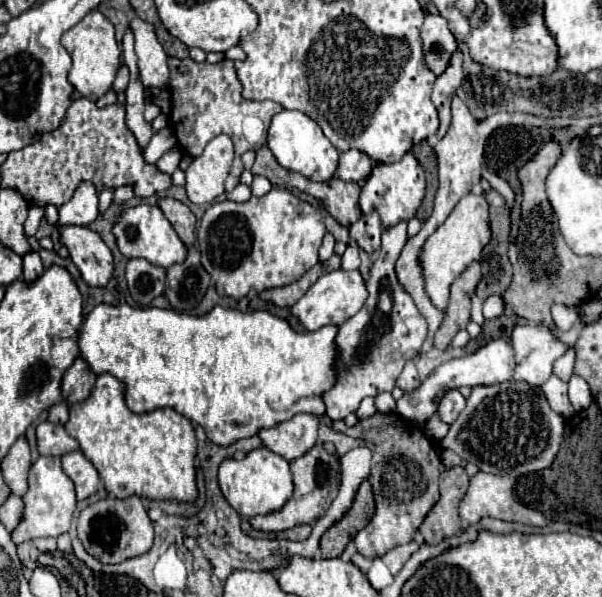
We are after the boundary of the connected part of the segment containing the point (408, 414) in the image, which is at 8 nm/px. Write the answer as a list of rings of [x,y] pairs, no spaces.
[[[495,338],[495,340],[489,340],[485,346],[481,346],[477,352],[473,354],[467,354],[459,360],[449,360],[445,364],[441,364],[427,380],[421,382],[419,388],[415,388],[411,394],[405,392],[399,400],[397,400],[397,408],[395,412],[417,424],[417,426],[423,426],[425,420],[437,410],[437,402],[441,400],[443,392],[445,390],[451,390],[451,388],[459,388],[459,386],[475,386],[475,384],[499,384],[499,382],[505,382],[505,380],[511,380],[515,374],[515,352],[513,352],[513,346],[509,340],[505,338]]]

